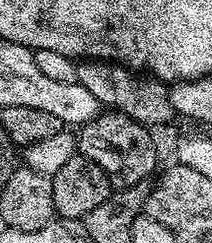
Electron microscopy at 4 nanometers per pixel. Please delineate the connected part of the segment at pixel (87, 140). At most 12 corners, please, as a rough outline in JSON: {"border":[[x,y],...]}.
{"border":[[106,110],[77,129],[77,155],[115,185],[155,175],[149,127]]}

